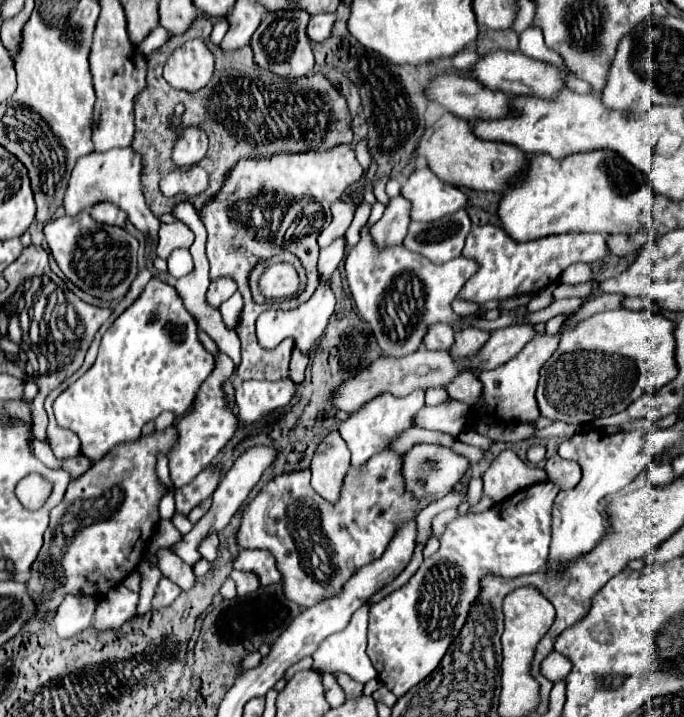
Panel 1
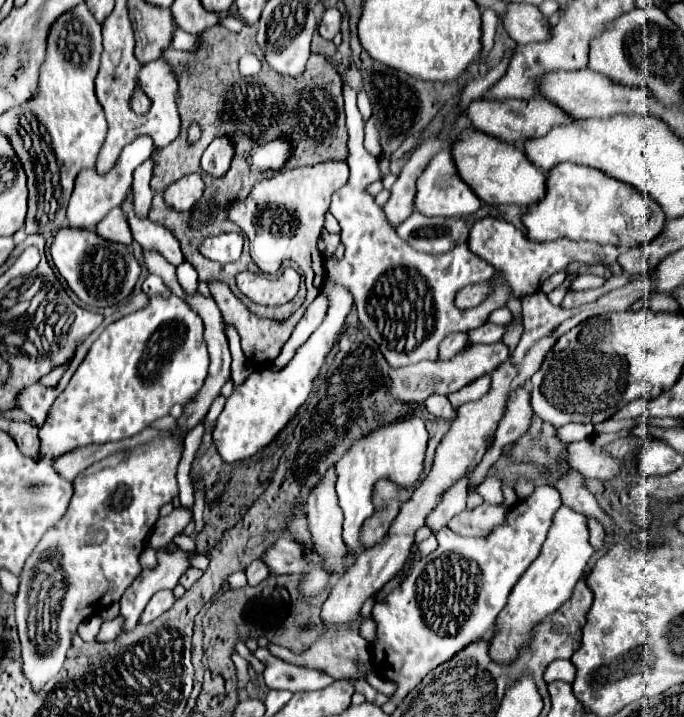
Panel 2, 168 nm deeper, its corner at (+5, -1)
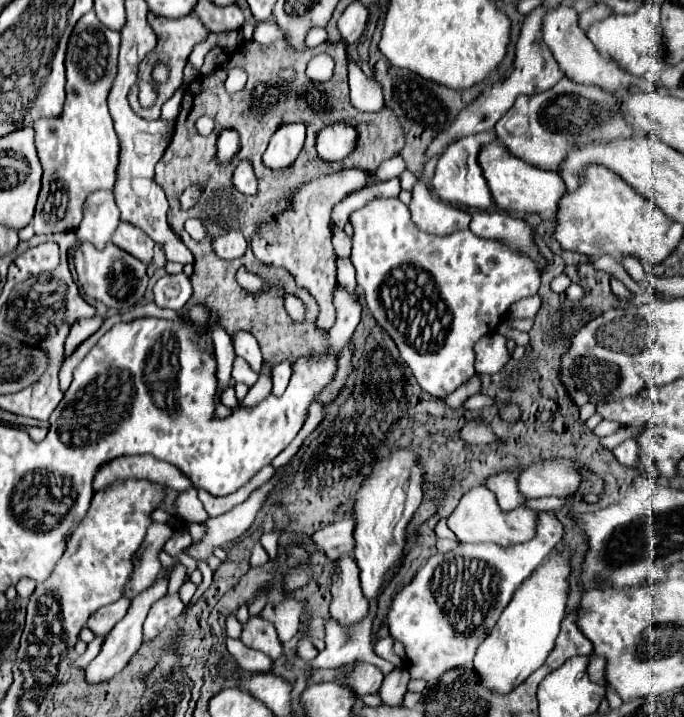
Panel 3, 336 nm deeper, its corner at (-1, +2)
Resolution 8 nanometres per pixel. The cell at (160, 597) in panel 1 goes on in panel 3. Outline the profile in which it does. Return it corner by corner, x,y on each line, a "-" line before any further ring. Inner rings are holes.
178,593
158,599
150,607
150,613
144,621
144,639
154,639
166,625
174,623
182,615
182,611
184,611
184,603
178,597

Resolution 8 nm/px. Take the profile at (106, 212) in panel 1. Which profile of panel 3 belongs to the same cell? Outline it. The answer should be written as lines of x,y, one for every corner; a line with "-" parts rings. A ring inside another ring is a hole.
120,221
120,225
116,227
114,235
112,235
112,243
118,245
120,249
132,253
134,257
138,257
142,263
150,263
152,261
152,247
154,241
150,241
150,237
146,237
146,233
142,233
138,227

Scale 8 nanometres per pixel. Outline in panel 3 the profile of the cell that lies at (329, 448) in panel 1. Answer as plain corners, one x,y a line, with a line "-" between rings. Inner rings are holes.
342,553
342,557
338,557
338,567
332,577
330,593
330,615
342,625
352,625
366,617
368,601
360,587
358,565
348,553

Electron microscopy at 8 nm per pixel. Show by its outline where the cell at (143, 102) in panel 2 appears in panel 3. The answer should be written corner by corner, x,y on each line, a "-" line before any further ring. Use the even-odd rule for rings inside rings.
148,11
148,23
150,23
150,27
154,29
154,33
156,33
156,37
158,37
158,45
156,45
156,49
154,49
152,53
148,53
148,55
144,57
144,61
140,63
140,69
138,69
138,81
130,87
128,101
130,101
130,107
132,107
132,111
134,111
136,115
140,115
140,117
152,121
152,119
158,119
158,117
160,117
160,107
162,107
162,105
168,101
168,97
174,95
174,91
180,87
180,81
182,81
182,69
184,69
184,65
186,65
186,59
188,59
192,47
194,47
196,43
200,43
200,41
206,39
208,29
196,19
196,15
186,15
186,17
178,17
178,19
168,19
168,17
160,17
160,15
154,15
152,11
-
158,61
168,63
172,71
170,71
170,79
168,79
168,83
162,85
162,87
158,87
158,99
156,99
156,103
154,103
152,107
146,109
146,107
142,107
140,101
138,101
138,83
140,83
140,81
152,81
150,73
152,73
152,67
154,67

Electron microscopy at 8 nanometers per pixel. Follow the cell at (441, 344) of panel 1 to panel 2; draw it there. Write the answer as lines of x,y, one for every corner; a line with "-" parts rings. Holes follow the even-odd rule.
450,334
440,344
440,360
450,360
452,356
456,356
468,346
470,346
470,340
466,334

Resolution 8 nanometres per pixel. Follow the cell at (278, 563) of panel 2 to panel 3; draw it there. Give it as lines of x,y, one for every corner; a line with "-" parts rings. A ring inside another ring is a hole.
340,519
336,523
326,525
324,529
314,531
310,535
310,543
332,561
336,561
336,557
342,553
348,553
350,557
356,560
353,553
354,547
350,541
352,527
354,527
352,519

